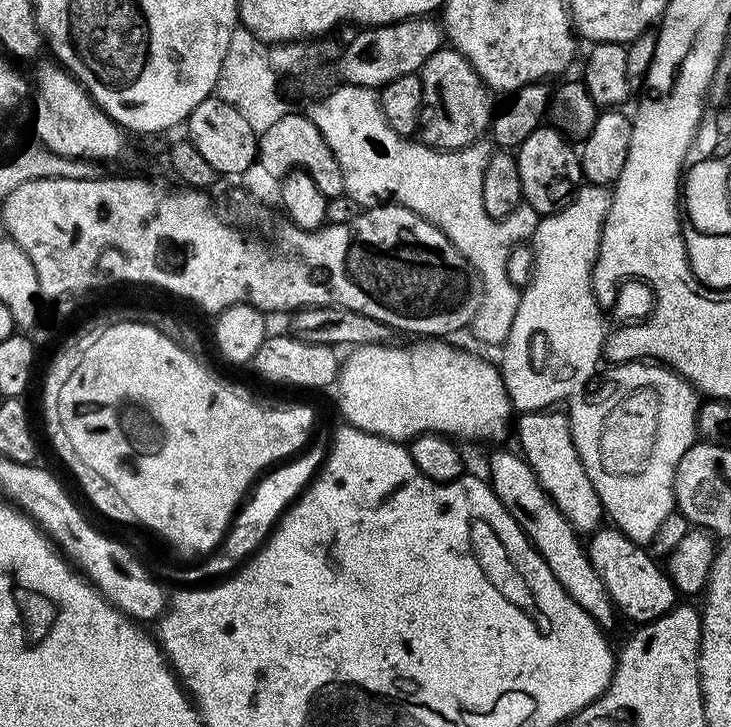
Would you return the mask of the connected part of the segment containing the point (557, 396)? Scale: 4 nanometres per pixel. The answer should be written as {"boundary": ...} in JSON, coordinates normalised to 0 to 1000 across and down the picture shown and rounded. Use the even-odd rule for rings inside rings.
{"boundary":[[[800,252],[788,260],[788,268],[773,286],[743,298],[731,315],[725,331],[728,381],[724,382],[722,392],[715,392],[709,432],[703,432],[703,448],[698,448],[698,459],[687,475],[689,491],[681,495],[681,505],[695,545],[700,549],[700,560],[707,568],[743,567],[765,557],[761,556],[765,550],[777,550],[774,571],[777,585],[782,587],[785,613],[796,630],[796,641],[802,641],[802,652],[807,652],[807,663],[813,663],[813,674],[832,674],[829,680],[837,682],[845,680],[845,685],[829,688],[895,691],[897,685],[911,685],[911,691],[917,691],[917,682],[900,680],[922,680],[922,652],[927,646],[927,635],[933,635],[933,624],[938,624],[938,619],[953,609],[952,576],[960,550],[952,535],[912,503],[888,503],[881,498],[856,499],[856,534],[865,534],[870,528],[900,528],[903,539],[900,605],[897,619],[889,630],[889,649],[884,649],[881,655],[876,652],[876,646],[836,649],[829,644],[829,633],[818,626],[824,616],[824,589],[829,583],[818,578],[824,569],[829,569],[834,558],[832,553],[837,553],[843,542],[837,545],[834,536],[829,542],[814,545],[796,543],[799,524],[814,524],[818,517],[818,509],[810,503],[810,479],[815,479],[815,468],[810,468],[810,413],[815,409],[810,398],[810,367],[821,347],[824,316],[836,282],[837,265],[830,257]],[[725,459],[731,459],[731,495],[717,492],[725,484]],[[811,547],[814,556],[806,554]],[[881,671],[903,671],[903,677]]]}

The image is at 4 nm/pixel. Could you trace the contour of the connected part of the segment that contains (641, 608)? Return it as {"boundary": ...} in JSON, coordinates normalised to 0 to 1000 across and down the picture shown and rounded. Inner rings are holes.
{"boundary":[[[826,724],[808,736],[803,757],[813,784],[818,784],[839,832],[852,846],[855,842],[862,851],[870,853],[871,860],[899,853],[925,835],[927,829],[925,807],[919,803],[919,796],[914,792],[912,785],[906,780],[904,772],[902,776],[886,761],[885,752],[860,743],[847,729]]]}

